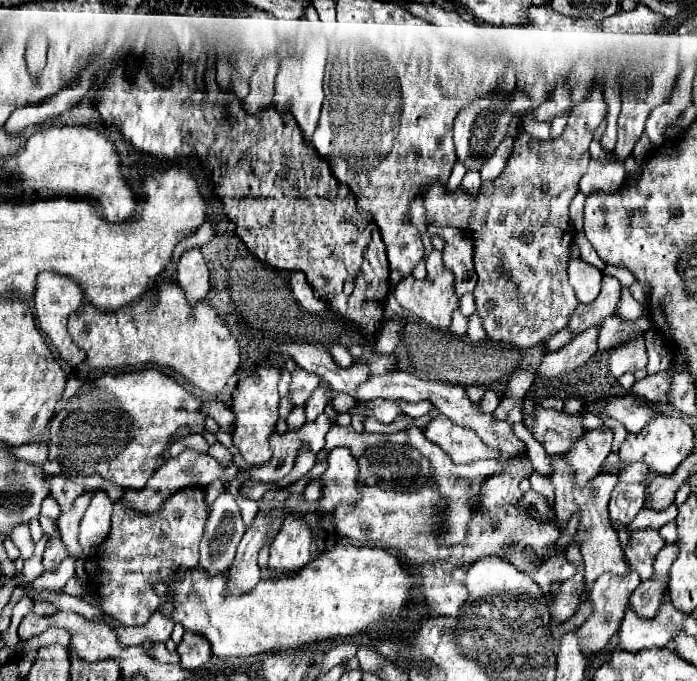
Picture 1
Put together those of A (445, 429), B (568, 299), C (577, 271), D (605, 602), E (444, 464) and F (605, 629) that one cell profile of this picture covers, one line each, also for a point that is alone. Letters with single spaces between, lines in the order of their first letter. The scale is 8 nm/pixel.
A
B
C
D F
E

